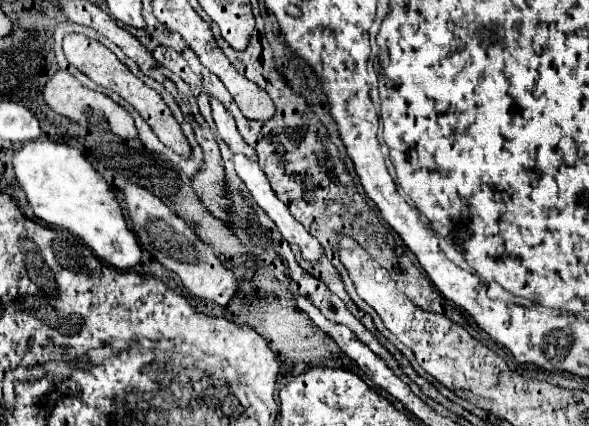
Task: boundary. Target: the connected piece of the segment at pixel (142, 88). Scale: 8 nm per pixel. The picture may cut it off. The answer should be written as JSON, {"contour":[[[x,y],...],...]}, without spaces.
{"contour":[[[68,34],[68,36],[64,36],[64,54],[66,54],[66,60],[72,66],[76,66],[82,74],[86,74],[98,86],[116,92],[130,106],[134,106],[142,114],[142,118],[150,124],[150,128],[154,130],[154,134],[158,136],[158,140],[162,140],[164,146],[172,148],[176,154],[186,156],[186,158],[192,154],[192,148],[190,148],[190,144],[188,144],[188,140],[186,140],[180,124],[176,122],[174,114],[170,112],[170,108],[166,106],[166,102],[162,100],[162,96],[156,90],[152,90],[150,86],[146,86],[140,78],[136,78],[106,46],[102,46],[96,40],[90,40],[88,36],[82,36],[82,34]]]}

